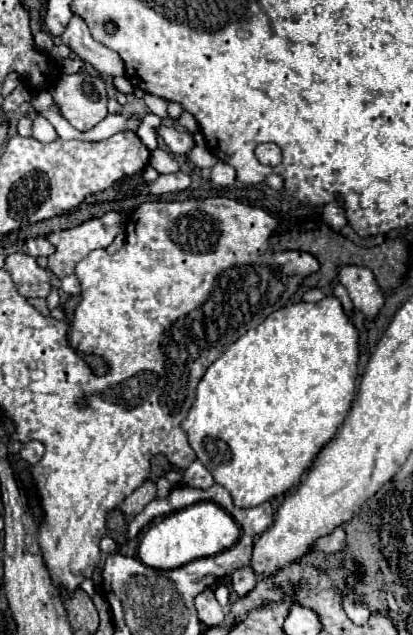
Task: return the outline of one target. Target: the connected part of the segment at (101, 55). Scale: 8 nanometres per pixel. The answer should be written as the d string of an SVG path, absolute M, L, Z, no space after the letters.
M73 16L67 24L65 32L61 34L61 40L85 62L89 62L93 68L97 68L101 74L109 76L125 76L125 64L121 64L121 56L113 52L111 48L105 48L103 44L95 42L89 34L89 28L81 16Z

